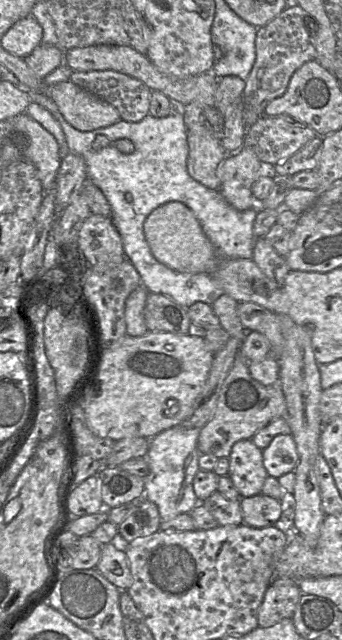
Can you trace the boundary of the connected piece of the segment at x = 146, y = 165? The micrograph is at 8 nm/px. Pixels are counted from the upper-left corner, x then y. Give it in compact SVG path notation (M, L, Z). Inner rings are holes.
M23 86L23 90L28 93L32 102L44 107L59 122L70 152L83 157L87 166L87 177L102 191L111 207L111 219L121 237L125 257L139 273L142 285L147 291L165 295L184 308L188 308L196 302L212 305L223 295L224 290L220 283L210 275L206 273L179 273L157 261L150 251L143 232L144 221L154 209L167 202L178 201L185 204L194 213L218 256L226 259L252 259L253 257L256 241L253 234L253 223L257 215L258 206L255 205L254 208L239 211L232 207L218 190L210 190L191 178L187 171L188 130L185 127L182 111L172 111L164 118L155 118L147 115L141 121L133 123L120 119L111 126L83 132L77 130L65 120L52 99L41 93L33 92L25 86ZM98 136L104 137L107 145L100 149L95 149L93 142Z

